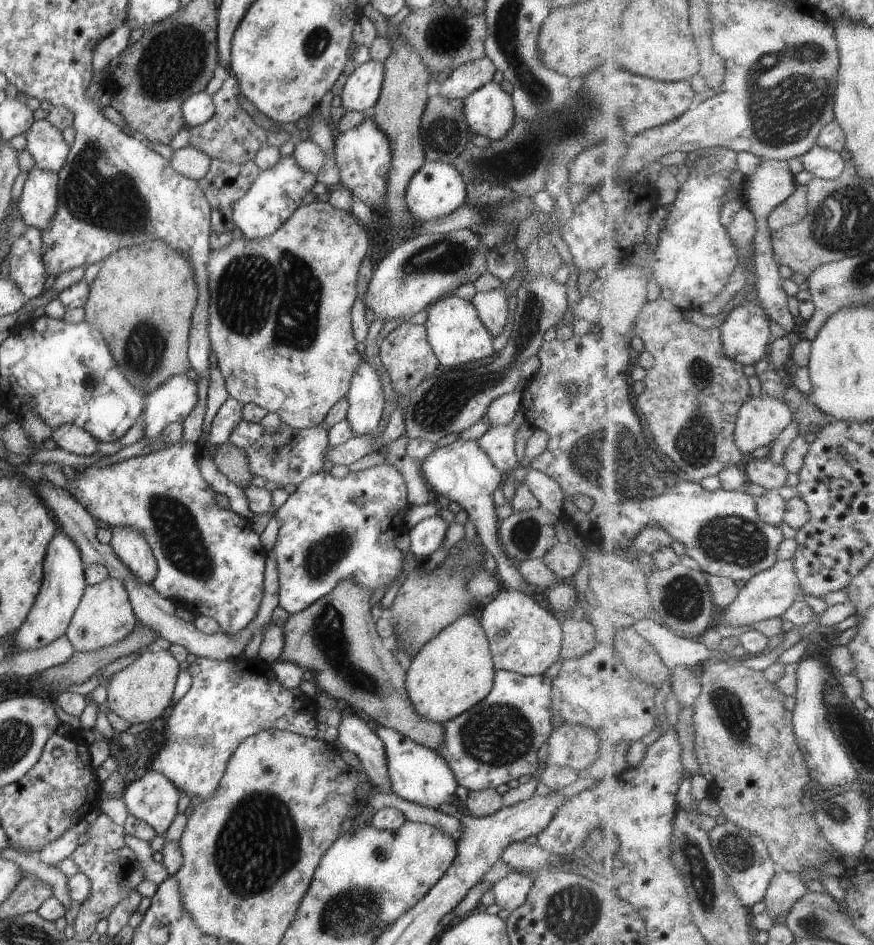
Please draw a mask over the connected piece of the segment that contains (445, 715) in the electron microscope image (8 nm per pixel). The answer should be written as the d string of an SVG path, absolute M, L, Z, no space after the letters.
M465 613L443 627L412 656L405 665L404 685L416 714L443 724L487 696L494 671L488 640L476 613Z

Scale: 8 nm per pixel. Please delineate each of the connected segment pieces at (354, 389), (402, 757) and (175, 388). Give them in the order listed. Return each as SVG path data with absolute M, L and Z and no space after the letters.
M364 358L357 363L345 396L348 404L345 420L355 436L374 434L385 404L377 372Z
M373 725L374 733L382 740L390 790L403 800L436 810L440 804L450 803L455 797L457 783L441 754L421 746L400 732L383 725Z
M185 373L170 376L162 385L145 395L142 408L143 437L158 440L160 432L173 421L183 421L197 400L195 382Z

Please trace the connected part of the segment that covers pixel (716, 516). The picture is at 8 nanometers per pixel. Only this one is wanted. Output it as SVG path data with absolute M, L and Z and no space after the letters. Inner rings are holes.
M610 306L610 313L608 314L607 318L601 322L599 325L594 326L590 328L585 334L578 334L575 332L573 335L568 340L565 341L560 341L555 339L550 339L550 340L543 340L541 343L541 346L539 347L539 350L536 352L536 356L538 357L538 360L540 361L540 367L538 368L537 373L535 376L532 376L528 378L524 385L522 386L522 390L520 391L521 396L520 396L520 406L522 409L522 413L524 414L524 420L529 424L529 426L535 428L535 429L541 429L544 430L548 434L548 441L543 448L543 450L537 455L534 456L531 460L525 462L525 465L531 469L535 469L538 471L541 471L543 474L546 474L547 476L550 476L559 486L563 495L562 498L562 516L564 519L566 519L569 524L575 528L575 530L578 533L578 538L581 539L583 542L586 542L587 544L593 546L595 549L598 550L607 550L607 551L621 551L625 554L629 555L629 552L631 550L631 546L634 543L635 538L639 536L645 530L647 527L661 527L664 528L672 537L673 540L677 540L680 542L685 550L686 550L686 556L689 556L693 558L700 566L701 570L705 572L707 575L717 575L718 577L729 577L731 580L743 580L743 582L748 583L751 579L754 578L754 576L757 576L759 573L765 572L766 570L769 570L770 568L773 568L777 563L778 563L778 548L779 545L785 540L783 539L783 532L779 529L779 527L775 527L773 525L767 524L760 516L758 513L758 506L755 501L755 497L747 494L745 491L726 491L723 488L717 489L715 491L709 491L705 490L705 488L702 488L699 483L696 483L695 481L692 481L691 479L687 478L687 476L683 473L680 472L677 474L677 472L669 472L669 468L665 466L665 462L661 460L661 458L657 458L655 456L655 452L651 450L651 441L649 436L645 436L643 434L644 428L641 426L641 422L639 422L639 416L637 416L637 412L635 412L636 408L633 408L633 402L631 402L632 398L632 392L629 392L629 362L631 362L632 356L629 356L629 346L627 346L627 339L628 336L625 334L624 331L622 331L614 322L612 316L611 316L611 306ZM563 384L575 384L575 394L571 396L571 398L567 398L565 394L565 388L563 388Z

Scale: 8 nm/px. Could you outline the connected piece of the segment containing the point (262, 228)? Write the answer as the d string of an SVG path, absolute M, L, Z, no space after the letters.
M293 155L287 158L280 157L271 168L261 171L249 190L232 204L232 224L239 228L246 239L269 236L302 204L301 198L313 185L317 185L316 175L303 172L297 166Z

